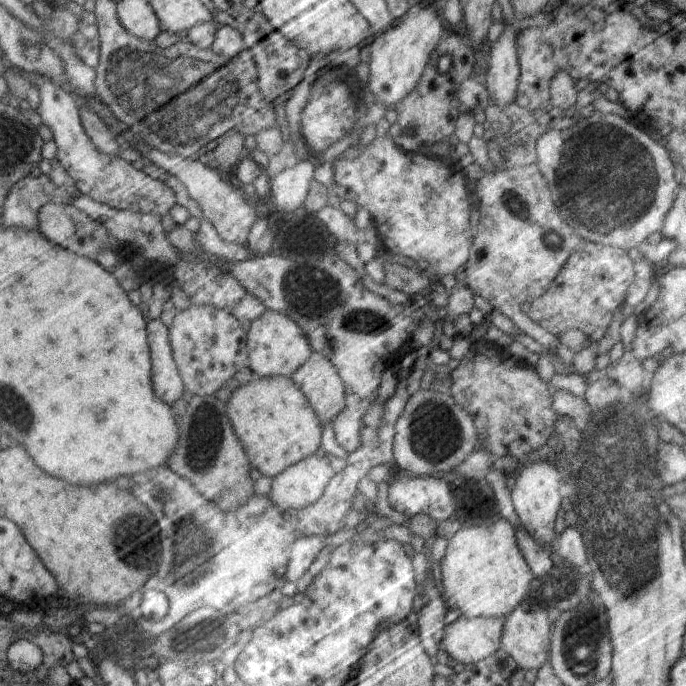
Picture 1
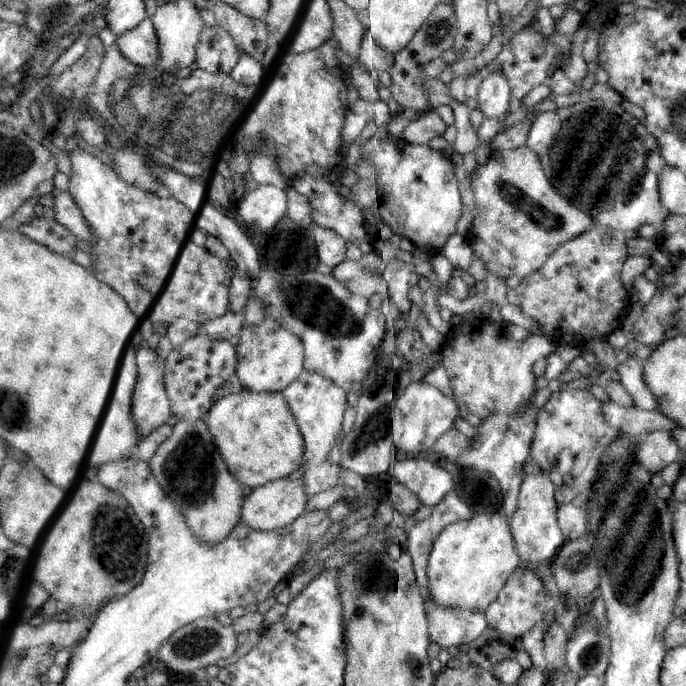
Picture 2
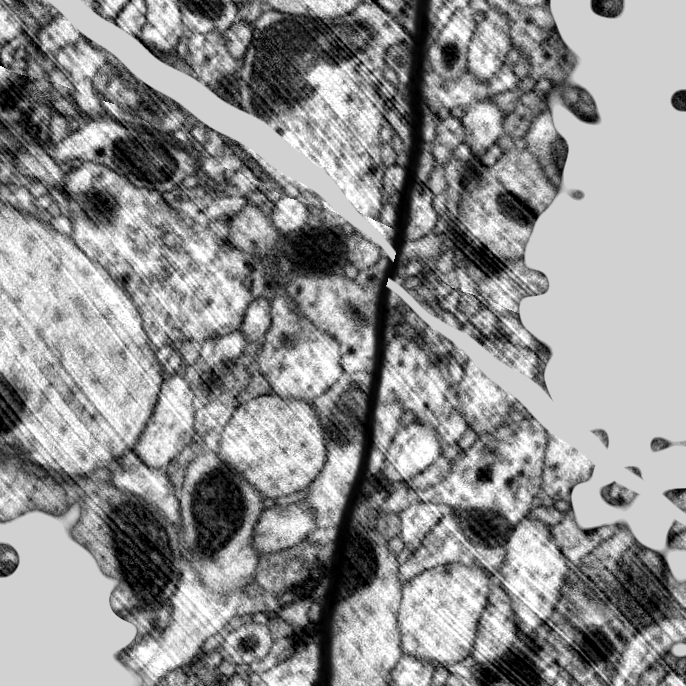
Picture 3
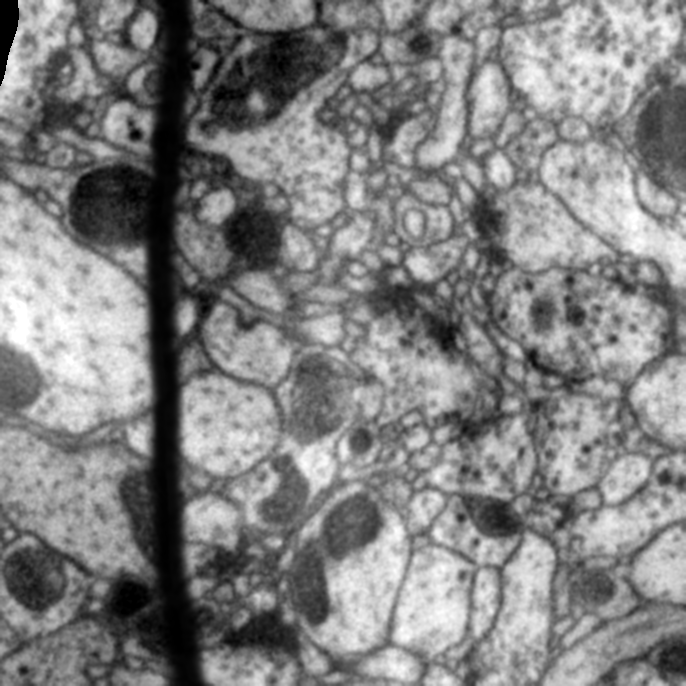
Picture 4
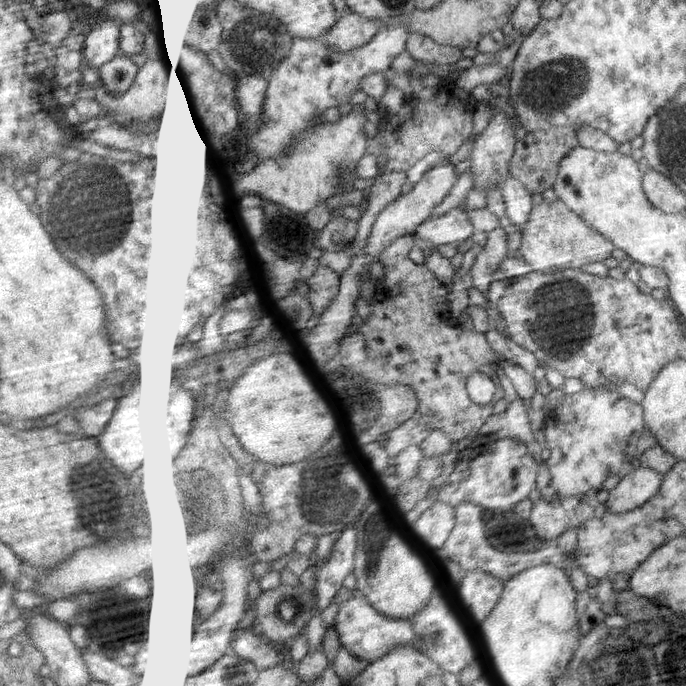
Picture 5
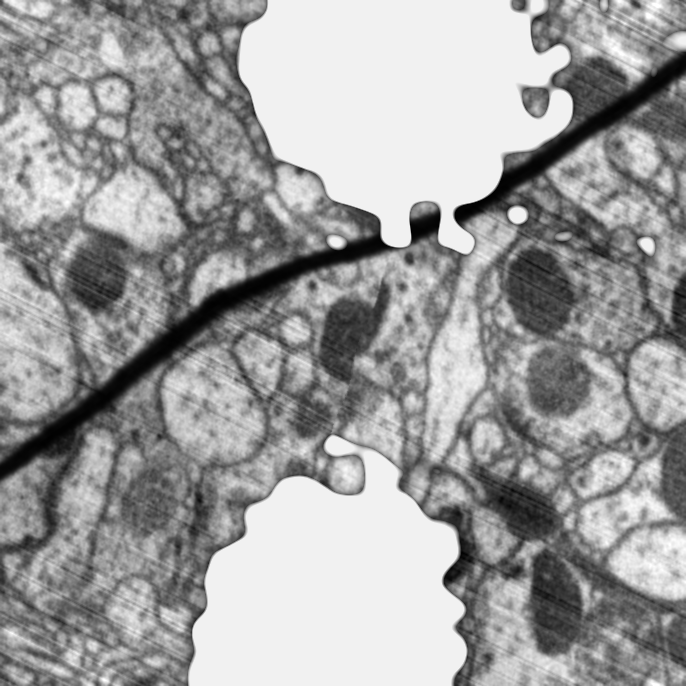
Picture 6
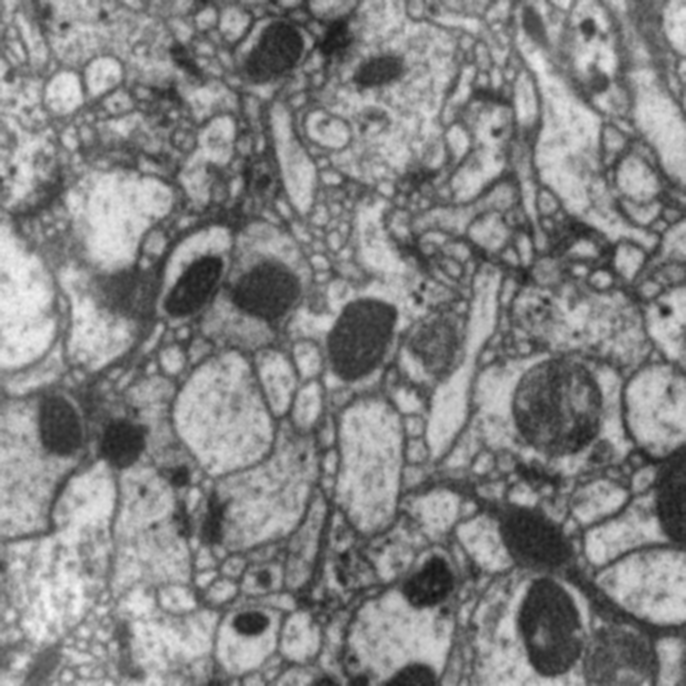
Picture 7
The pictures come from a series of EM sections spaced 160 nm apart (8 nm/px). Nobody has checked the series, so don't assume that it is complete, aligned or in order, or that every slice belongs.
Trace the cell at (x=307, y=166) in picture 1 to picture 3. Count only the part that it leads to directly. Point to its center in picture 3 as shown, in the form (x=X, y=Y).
(x=289, y=215)

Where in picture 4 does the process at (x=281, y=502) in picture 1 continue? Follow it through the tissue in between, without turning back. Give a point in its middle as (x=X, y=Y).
(x=209, y=519)

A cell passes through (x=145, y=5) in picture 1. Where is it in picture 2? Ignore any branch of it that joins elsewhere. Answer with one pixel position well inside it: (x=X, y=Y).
(x=142, y=47)

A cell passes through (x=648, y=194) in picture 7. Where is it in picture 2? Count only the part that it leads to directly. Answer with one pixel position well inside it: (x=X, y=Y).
(x=676, y=195)

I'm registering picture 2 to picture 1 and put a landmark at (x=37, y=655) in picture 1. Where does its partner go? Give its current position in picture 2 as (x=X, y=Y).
(x=16, y=662)

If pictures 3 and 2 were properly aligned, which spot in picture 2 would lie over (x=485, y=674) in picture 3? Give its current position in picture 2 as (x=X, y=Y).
(x=496, y=641)

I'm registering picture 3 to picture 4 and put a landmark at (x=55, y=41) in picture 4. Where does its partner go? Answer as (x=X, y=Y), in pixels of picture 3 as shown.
(x=4, y=45)

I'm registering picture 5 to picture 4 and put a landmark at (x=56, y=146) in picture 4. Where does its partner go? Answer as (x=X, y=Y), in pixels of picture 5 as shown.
(x=31, y=138)

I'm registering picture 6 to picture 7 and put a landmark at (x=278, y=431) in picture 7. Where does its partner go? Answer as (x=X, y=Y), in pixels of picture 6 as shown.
(x=261, y=424)

